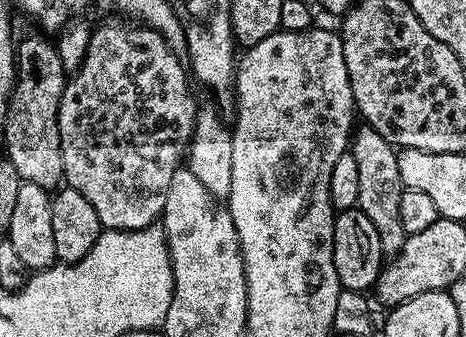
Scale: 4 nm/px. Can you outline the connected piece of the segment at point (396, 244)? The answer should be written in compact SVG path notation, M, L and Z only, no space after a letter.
M366 126L356 127L349 141L349 155L357 162L357 198L358 207L373 222L377 234L381 238L384 253L394 254L403 248L405 233L401 226L398 206L401 204L401 174L397 170L397 152L393 145L377 130Z

